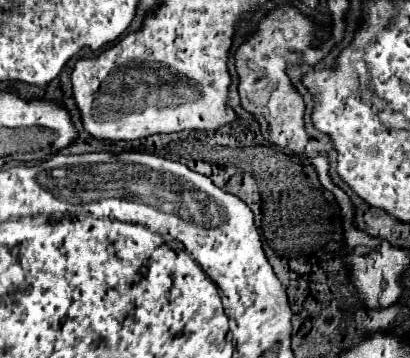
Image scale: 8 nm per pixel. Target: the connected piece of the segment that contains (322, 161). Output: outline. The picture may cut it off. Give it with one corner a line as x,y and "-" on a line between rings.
320,154
320,156
314,156
314,158
310,158
310,162
316,166
316,170
318,170
318,178
320,178
322,186
324,186
326,190
330,190
332,178
330,178
330,174
328,174
328,170
330,170
328,156
326,156
326,154

